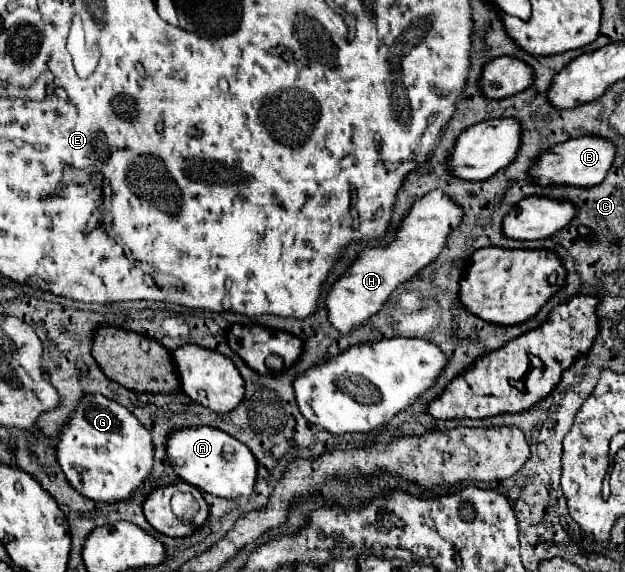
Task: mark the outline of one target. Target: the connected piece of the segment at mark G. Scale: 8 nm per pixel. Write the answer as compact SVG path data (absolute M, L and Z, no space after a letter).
M87 395L61 433L57 461L67 481L81 495L97 503L117 503L131 497L147 481L155 465L155 447L151 433L143 429L129 409L103 395Z

